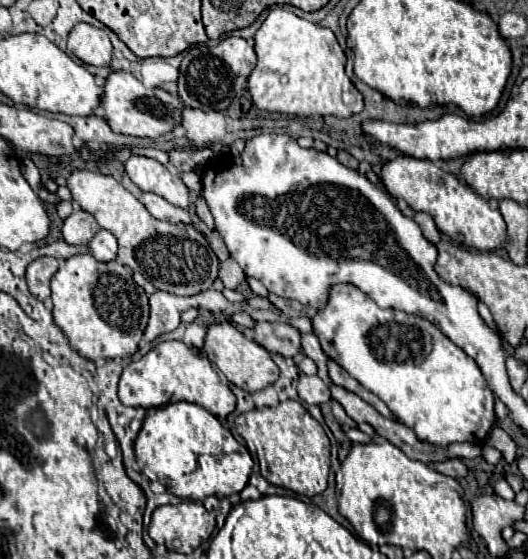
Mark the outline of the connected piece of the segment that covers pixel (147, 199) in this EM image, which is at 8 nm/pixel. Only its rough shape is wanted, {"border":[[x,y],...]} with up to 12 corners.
{"border":[[143,192],[139,202],[157,220],[185,222],[185,210]]}

